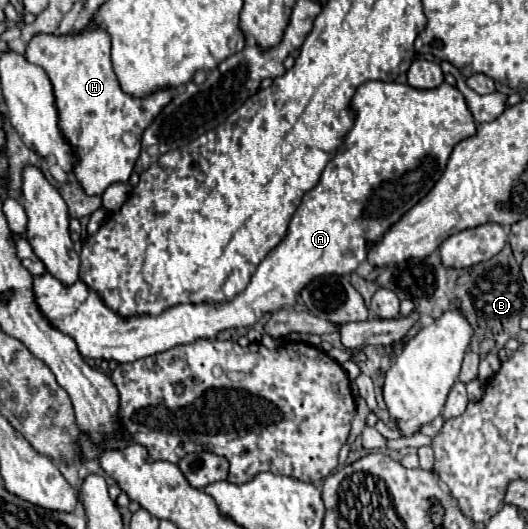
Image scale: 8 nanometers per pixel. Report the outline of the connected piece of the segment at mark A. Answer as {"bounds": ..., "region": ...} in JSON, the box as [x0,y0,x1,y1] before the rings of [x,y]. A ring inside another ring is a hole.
{"bounds":[32,82,476,364],"region":[[[366,82],[356,90],[352,108],[358,114],[352,130],[324,168],[320,182],[302,198],[286,238],[264,258],[246,290],[232,302],[178,304],[160,316],[120,318],[80,280],[66,288],[44,272],[32,276],[32,292],[38,310],[56,330],[76,342],[84,358],[118,360],[124,364],[198,338],[214,338],[226,328],[252,326],[266,312],[292,308],[300,288],[314,276],[344,276],[354,272],[358,264],[366,260],[366,242],[380,240],[394,222],[430,192],[442,176],[452,148],[460,140],[476,134],[476,122],[462,92],[448,82],[432,90],[418,90],[398,82]]]}

